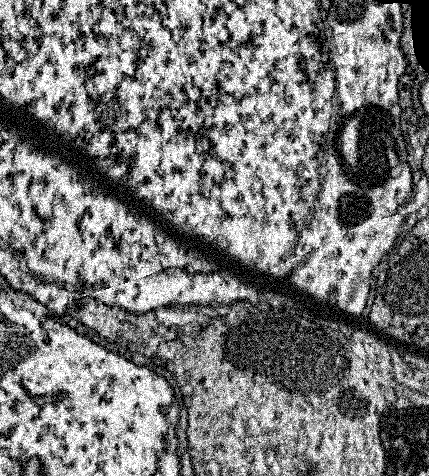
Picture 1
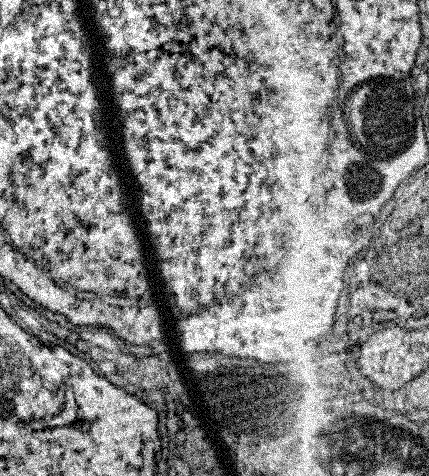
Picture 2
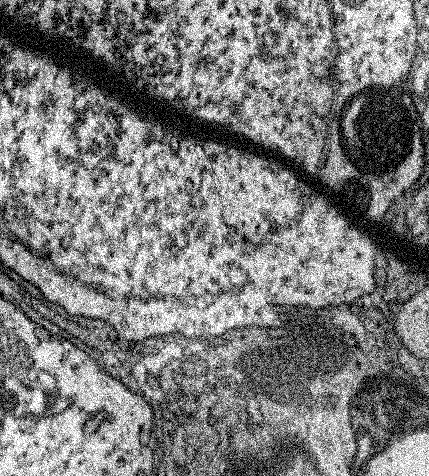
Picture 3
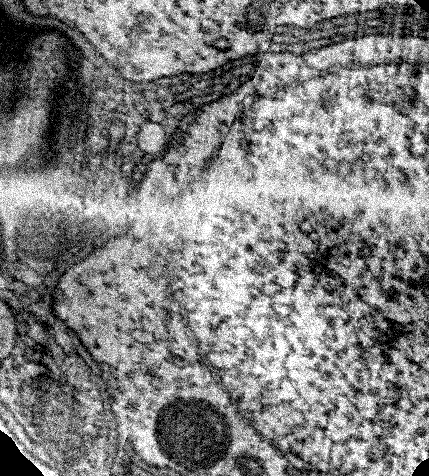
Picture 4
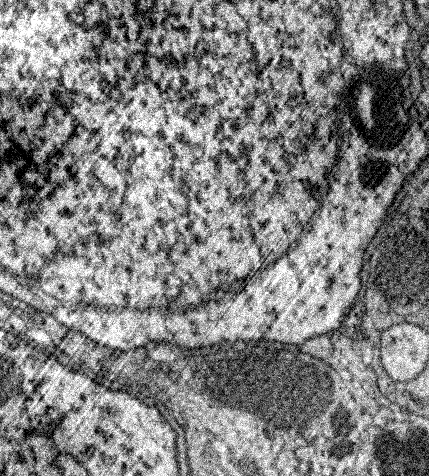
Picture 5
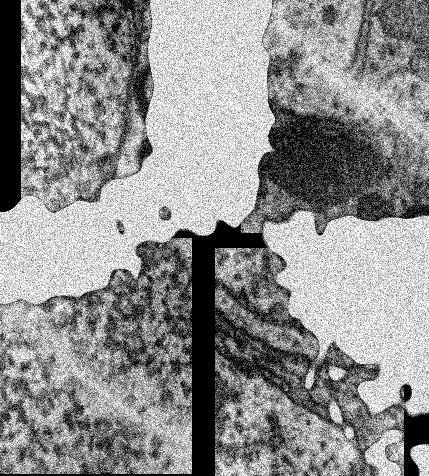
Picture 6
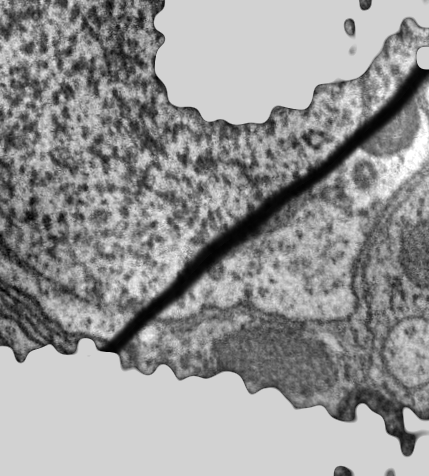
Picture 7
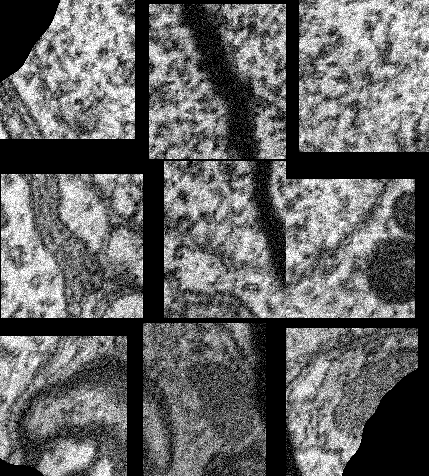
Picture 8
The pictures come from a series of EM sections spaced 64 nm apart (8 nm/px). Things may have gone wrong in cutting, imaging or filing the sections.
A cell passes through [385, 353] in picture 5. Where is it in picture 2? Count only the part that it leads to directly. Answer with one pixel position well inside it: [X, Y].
[389, 358]

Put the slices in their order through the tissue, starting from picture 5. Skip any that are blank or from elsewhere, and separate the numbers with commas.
5, 1, 6, 2, 3, 7, 4, 8

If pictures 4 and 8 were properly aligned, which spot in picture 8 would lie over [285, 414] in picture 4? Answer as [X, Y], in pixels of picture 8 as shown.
[355, 184]

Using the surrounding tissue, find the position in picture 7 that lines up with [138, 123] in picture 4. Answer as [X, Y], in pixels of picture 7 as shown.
[148, 355]

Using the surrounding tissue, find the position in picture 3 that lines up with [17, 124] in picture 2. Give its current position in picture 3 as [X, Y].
[14, 109]

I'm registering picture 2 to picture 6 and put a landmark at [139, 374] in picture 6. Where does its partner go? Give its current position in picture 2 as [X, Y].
[169, 178]

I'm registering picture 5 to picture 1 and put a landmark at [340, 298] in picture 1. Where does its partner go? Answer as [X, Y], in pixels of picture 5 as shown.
[337, 276]

